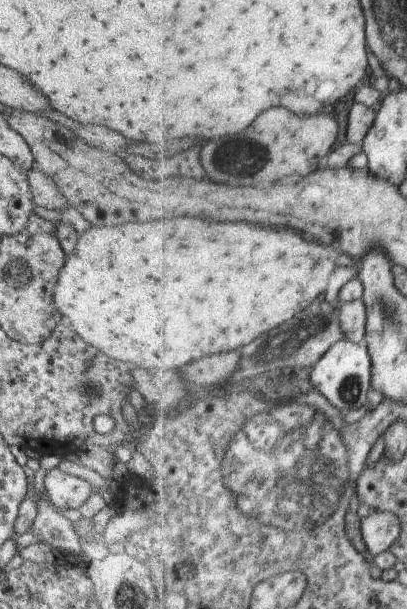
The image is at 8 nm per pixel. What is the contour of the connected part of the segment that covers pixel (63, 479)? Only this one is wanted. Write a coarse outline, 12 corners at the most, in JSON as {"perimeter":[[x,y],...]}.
{"perimeter":[[47,471],[46,497],[60,510],[77,509],[93,492],[85,479]]}

